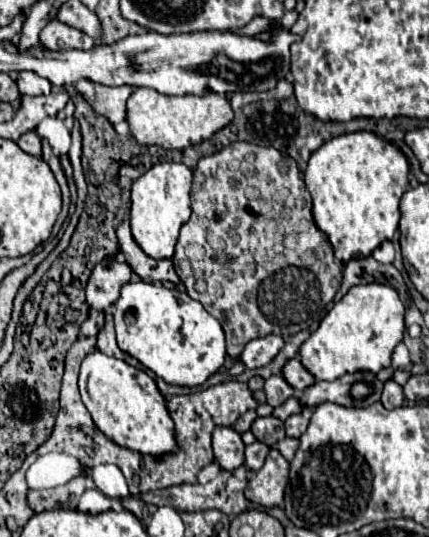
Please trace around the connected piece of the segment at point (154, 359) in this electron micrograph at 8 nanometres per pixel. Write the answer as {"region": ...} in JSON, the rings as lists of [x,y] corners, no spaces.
{"region":[[[133,279],[121,287],[113,319],[119,349],[135,357],[169,385],[203,385],[225,363],[225,333],[219,321],[199,301],[193,301],[177,289]]]}

